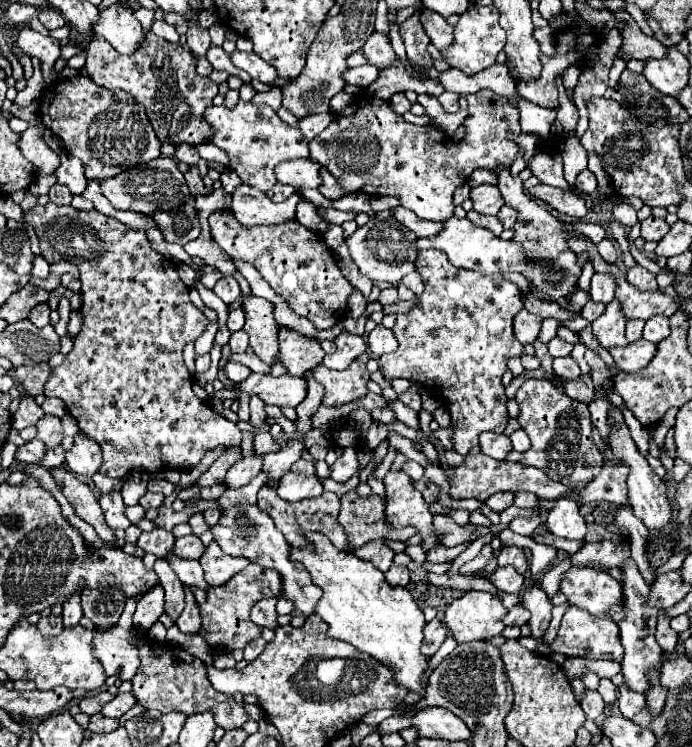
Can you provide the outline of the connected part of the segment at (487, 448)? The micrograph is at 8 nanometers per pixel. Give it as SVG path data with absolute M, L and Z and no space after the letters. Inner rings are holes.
M488 431L480 437L480 449L484 455L490 455L492 459L506 461L506 455L512 451L512 443L506 435L496 435Z

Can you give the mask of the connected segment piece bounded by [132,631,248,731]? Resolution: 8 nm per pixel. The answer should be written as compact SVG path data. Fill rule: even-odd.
M134 631L134 641L140 649L140 667L138 673L132 679L132 693L140 705L144 705L148 711L160 711L160 713L204 713L210 711L216 717L216 725L222 729L238 729L248 721L248 713L244 711L244 703L236 703L234 697L218 693L208 677L206 677L206 667L200 659L192 657L186 649L174 647L174 645L162 645L158 647L154 641L148 637L140 635Z

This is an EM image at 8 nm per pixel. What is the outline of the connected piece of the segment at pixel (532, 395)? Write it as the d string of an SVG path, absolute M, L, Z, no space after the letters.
M528 377L522 383L516 391L516 401L520 405L518 423L532 441L532 449L522 455L520 463L542 467L550 479L560 481L570 491L584 489L596 477L596 467L602 467L602 463L596 463L602 455L592 437L588 405L560 393L550 381L534 377Z

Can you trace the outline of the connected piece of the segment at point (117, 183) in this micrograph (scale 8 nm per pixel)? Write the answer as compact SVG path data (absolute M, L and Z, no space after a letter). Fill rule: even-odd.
M158 157L154 161L148 161L146 165L136 165L128 171L122 171L116 177L110 177L98 183L102 187L104 197L112 203L112 207L126 209L126 211L138 211L144 215L152 215L158 209L178 209L182 201L190 199L190 191L184 181L184 175L178 171L176 161L168 157Z

